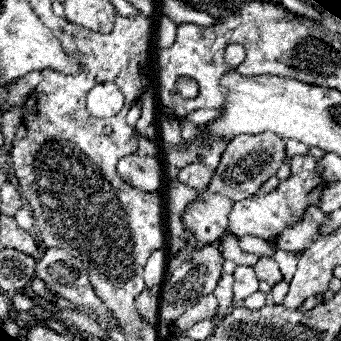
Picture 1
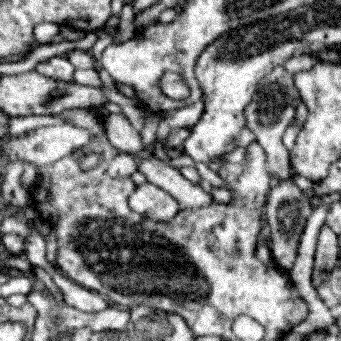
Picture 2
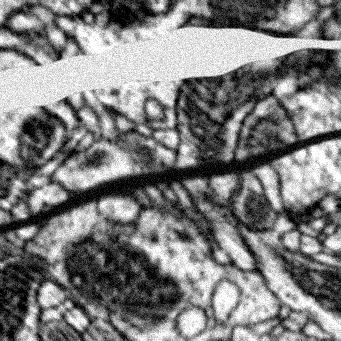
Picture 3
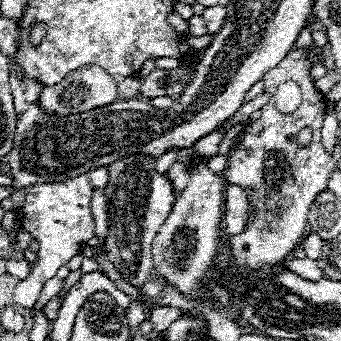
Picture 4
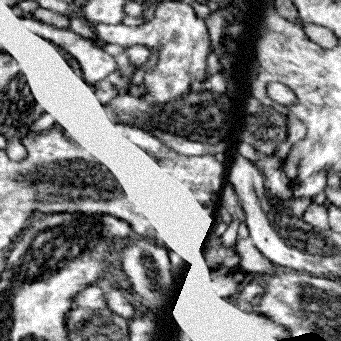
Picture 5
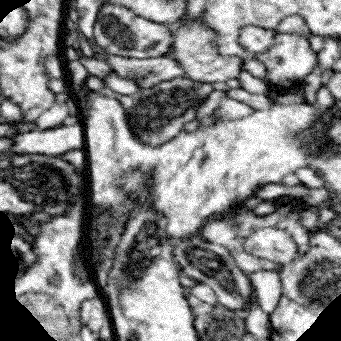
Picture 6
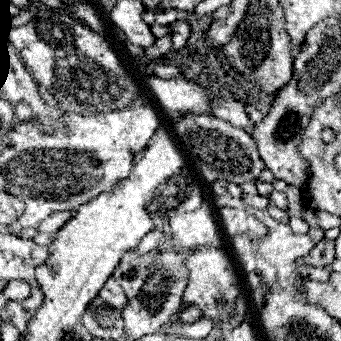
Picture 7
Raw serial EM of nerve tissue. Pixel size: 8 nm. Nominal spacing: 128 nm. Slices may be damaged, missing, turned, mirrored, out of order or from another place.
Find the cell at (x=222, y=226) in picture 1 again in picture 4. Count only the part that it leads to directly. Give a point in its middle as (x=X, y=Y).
(x=89, y=87)

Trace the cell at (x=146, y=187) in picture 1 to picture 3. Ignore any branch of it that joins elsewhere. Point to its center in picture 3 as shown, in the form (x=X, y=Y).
(x=112, y=204)

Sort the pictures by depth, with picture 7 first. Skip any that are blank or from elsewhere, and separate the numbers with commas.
7, 6, 5, 4, 3, 2, 1

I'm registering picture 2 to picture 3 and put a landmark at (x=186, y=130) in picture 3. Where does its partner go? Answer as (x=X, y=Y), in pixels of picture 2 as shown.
(x=208, y=94)

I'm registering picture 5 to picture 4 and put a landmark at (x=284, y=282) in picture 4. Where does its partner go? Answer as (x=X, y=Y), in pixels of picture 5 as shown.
(x=64, y=272)

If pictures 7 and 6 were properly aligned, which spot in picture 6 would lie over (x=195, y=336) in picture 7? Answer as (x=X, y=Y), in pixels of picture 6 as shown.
(x=284, y=281)

